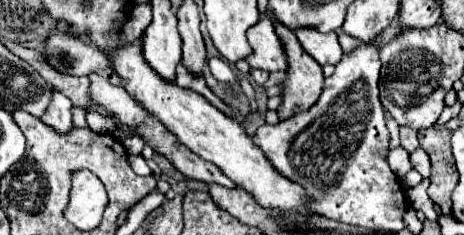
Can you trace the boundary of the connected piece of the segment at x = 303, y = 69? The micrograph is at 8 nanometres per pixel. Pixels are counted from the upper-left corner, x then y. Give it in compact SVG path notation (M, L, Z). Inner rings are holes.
M277 24L277 34L283 40L283 46L289 56L289 68L287 68L287 80L285 92L283 92L283 104L279 106L279 118L287 120L295 114L309 110L323 90L323 70L321 66L303 50L297 36L287 30L287 26Z

